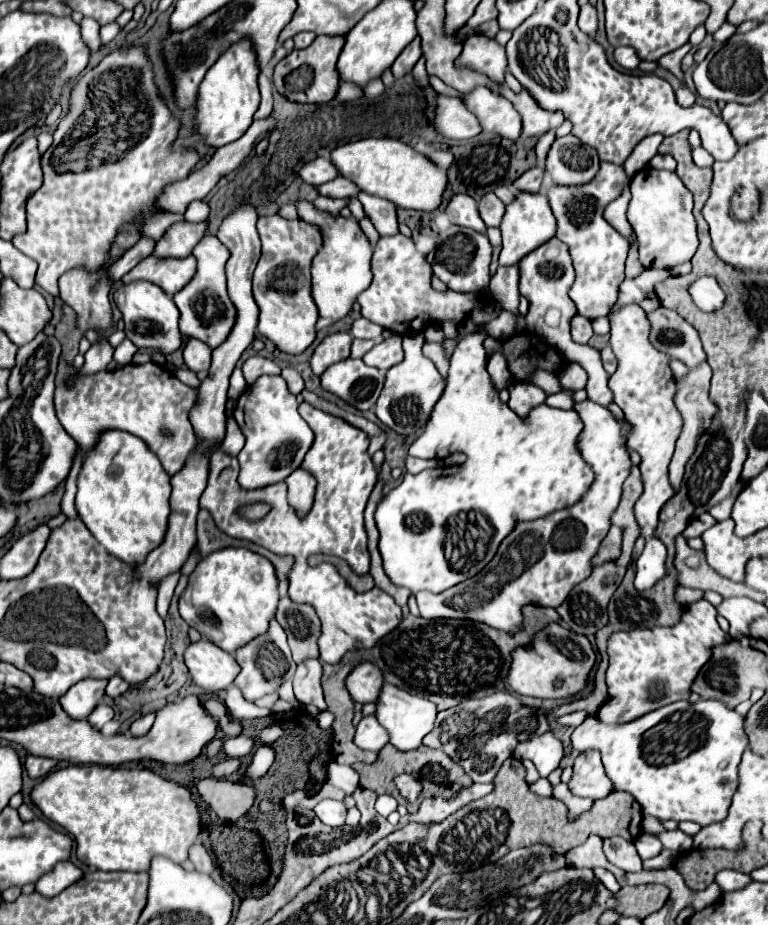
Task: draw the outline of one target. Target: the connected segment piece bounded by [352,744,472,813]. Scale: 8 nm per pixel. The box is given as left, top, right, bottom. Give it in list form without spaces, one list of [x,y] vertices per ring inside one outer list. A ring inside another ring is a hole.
[[[388,744],[378,752],[378,760],[374,764],[360,764],[358,762],[352,768],[360,774],[360,786],[362,788],[372,788],[378,794],[392,794],[399,804],[407,808],[409,813],[417,812],[424,798],[432,798],[432,796],[454,798],[460,790],[472,786],[472,780],[468,778],[468,774],[464,774],[464,768],[458,762],[452,762],[452,758],[448,758],[448,754],[444,754],[442,750],[432,750],[432,748],[426,748],[426,746],[420,746],[418,750],[412,750],[412,752],[400,752],[400,750],[396,750]],[[402,772],[416,776],[424,784],[424,792],[415,802],[405,800],[398,794],[398,790],[394,786],[394,776],[398,776]]]

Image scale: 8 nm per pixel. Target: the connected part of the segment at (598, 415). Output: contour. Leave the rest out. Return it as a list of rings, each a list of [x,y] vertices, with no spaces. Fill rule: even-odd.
[[[582,400],[574,406],[584,422],[584,430],[578,438],[582,458],[592,466],[596,480],[584,498],[568,510],[558,510],[546,518],[534,522],[520,522],[512,534],[500,544],[492,562],[468,582],[460,582],[440,594],[418,592],[416,602],[420,616],[426,620],[436,618],[464,618],[484,622],[494,630],[516,634],[524,628],[524,606],[548,606],[558,608],[570,594],[570,590],[592,574],[592,558],[596,556],[602,540],[612,526],[612,514],[620,504],[624,480],[628,468],[632,468],[628,452],[628,434],[632,426],[628,420],[618,420],[606,406],[592,400]]]

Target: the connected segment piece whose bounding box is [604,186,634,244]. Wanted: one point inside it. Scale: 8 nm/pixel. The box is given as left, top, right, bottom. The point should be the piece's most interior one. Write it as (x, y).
(615, 213)

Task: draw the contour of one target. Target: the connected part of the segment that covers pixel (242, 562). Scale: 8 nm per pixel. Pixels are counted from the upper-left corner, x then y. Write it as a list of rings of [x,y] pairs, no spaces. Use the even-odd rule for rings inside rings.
[[[224,548],[202,558],[196,570],[190,574],[188,588],[180,596],[180,616],[204,638],[214,642],[228,654],[234,654],[240,646],[248,644],[252,638],[268,632],[268,622],[276,616],[278,600],[280,596],[278,596],[276,568],[268,558],[246,548]]]

